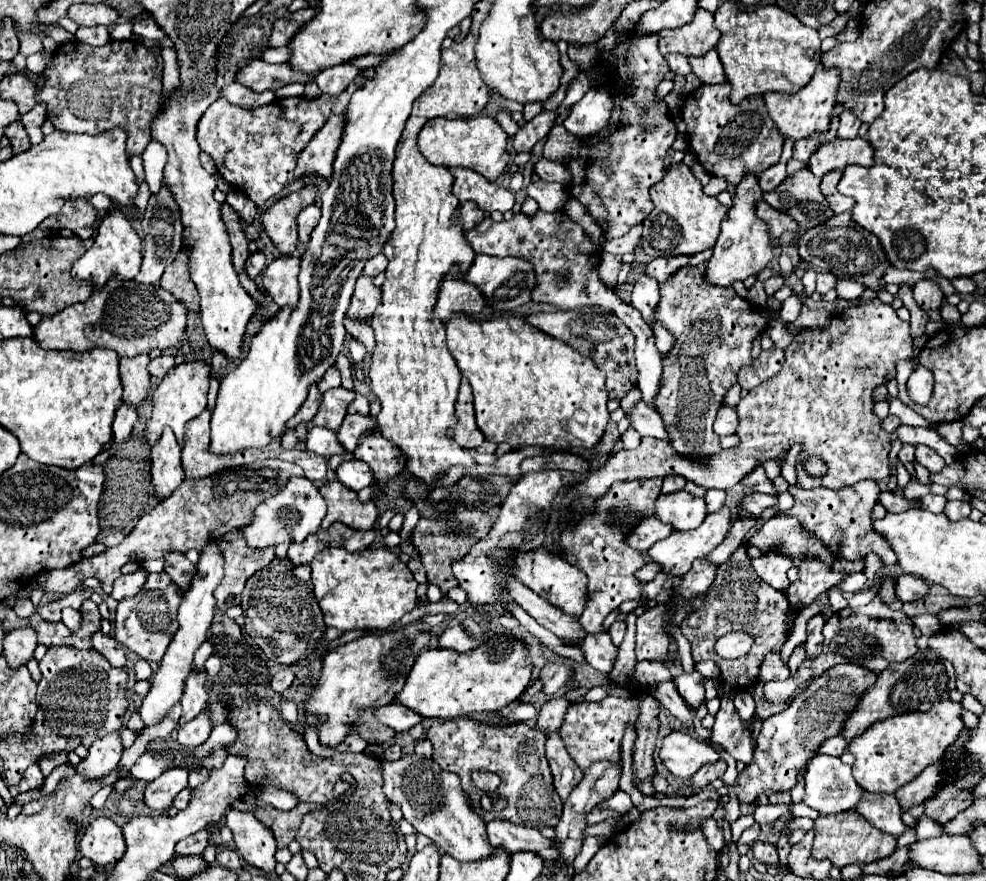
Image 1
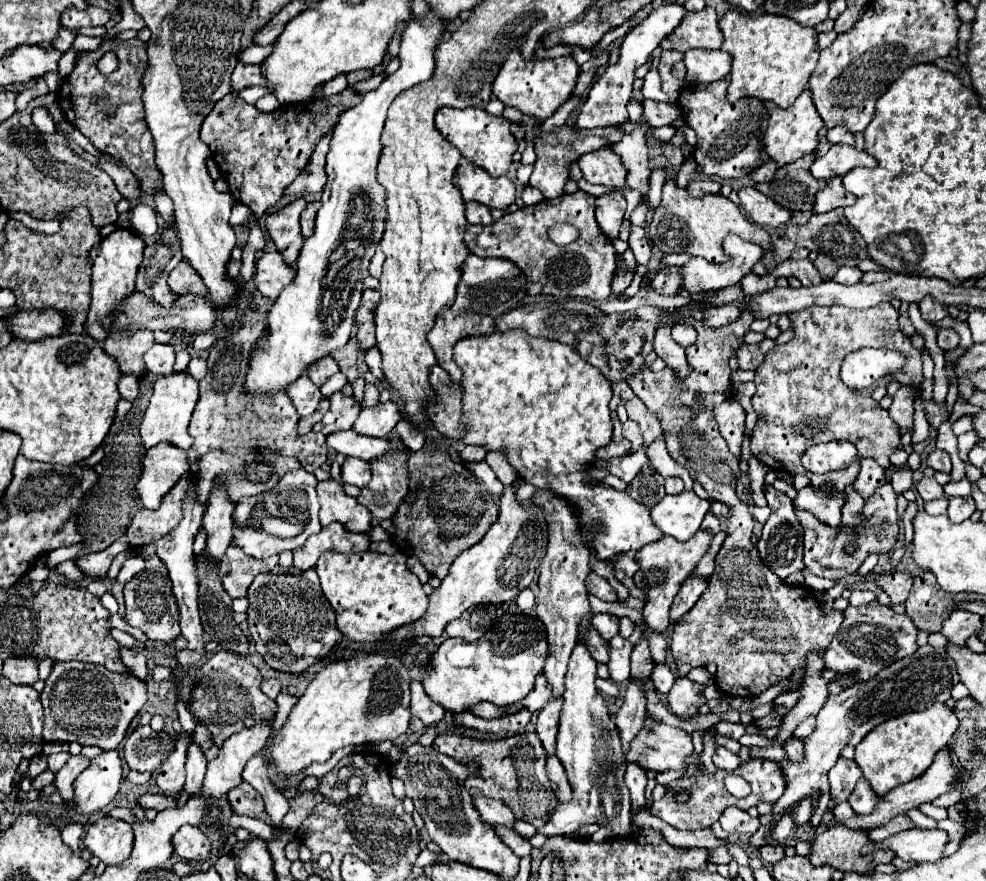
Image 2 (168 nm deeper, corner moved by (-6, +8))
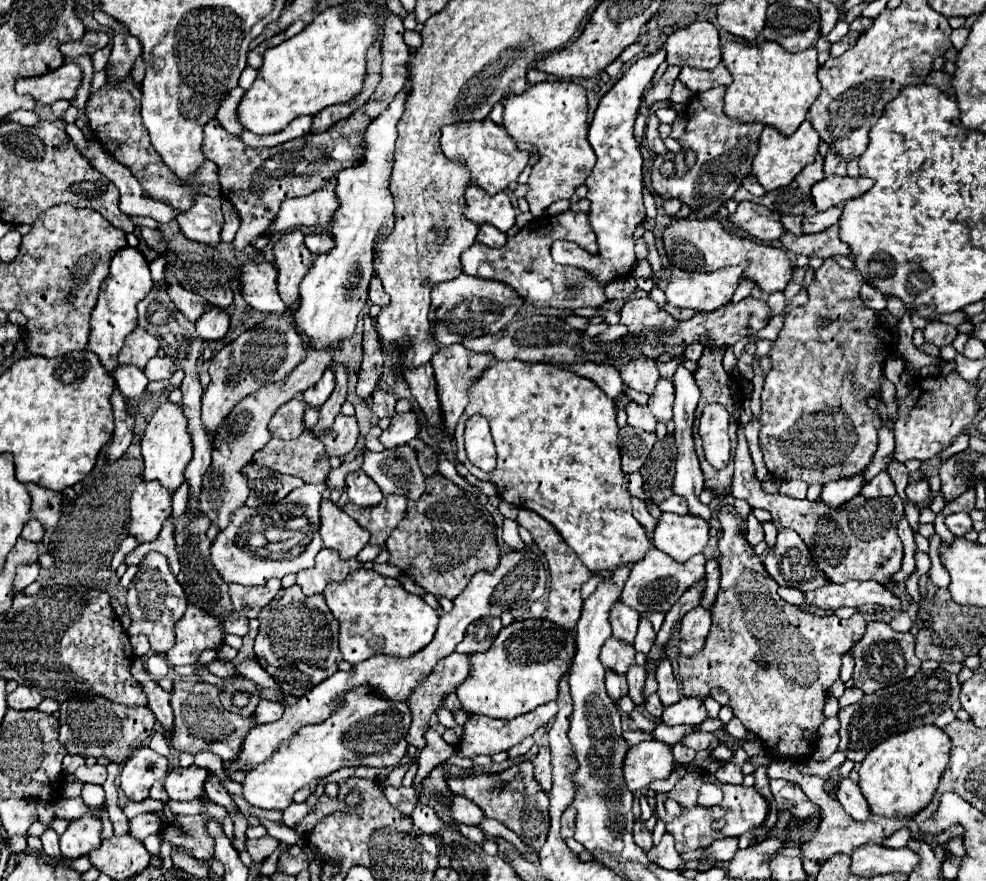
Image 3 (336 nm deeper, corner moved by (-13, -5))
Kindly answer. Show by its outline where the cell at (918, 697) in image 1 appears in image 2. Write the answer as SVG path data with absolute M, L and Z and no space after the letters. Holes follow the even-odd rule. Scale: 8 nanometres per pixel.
M923 645L911 657L895 661L891 667L877 673L877 677L843 689L837 697L829 697L817 715L815 731L805 739L805 761L803 763L783 763L787 789L783 797L775 803L771 815L761 815L761 827L751 837L751 845L765 845L777 841L781 845L797 845L797 841L813 839L817 825L831 801L827 771L839 759L843 747L855 747L873 727L879 723L909 713L921 711L937 701L947 701L951 697L953 685L959 683L955 661L945 649ZM803 805L809 805L803 807Z

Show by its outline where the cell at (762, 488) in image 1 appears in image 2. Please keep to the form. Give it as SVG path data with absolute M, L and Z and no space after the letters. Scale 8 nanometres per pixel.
M765 485L765 497L767 497L769 507L773 509L773 513L771 513L771 517L767 519L767 523L765 523L765 527L763 527L763 535L761 535L759 543L757 543L757 549L759 549L759 555L761 555L763 563L765 563L779 579L787 579L791 573L801 571L801 573L805 575L805 585L807 585L809 589L817 589L817 591L827 591L827 589L831 589L835 583L831 583L831 581L827 581L827 579L815 577L815 575L807 573L805 567L803 567L803 541L801 541L803 529L801 529L801 523L797 521L797 515L795 515L793 505L791 505L793 501L791 501L785 493L777 491L773 485Z

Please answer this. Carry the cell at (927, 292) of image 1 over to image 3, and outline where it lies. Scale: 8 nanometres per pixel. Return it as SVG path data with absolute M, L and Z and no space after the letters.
M928 322L926 328L924 328L924 338L926 342L930 344L936 344L938 348L942 346L948 346L954 342L958 330L950 324L942 324L942 322Z

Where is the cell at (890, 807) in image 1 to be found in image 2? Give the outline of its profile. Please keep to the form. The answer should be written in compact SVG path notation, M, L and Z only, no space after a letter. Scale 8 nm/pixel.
M861 779L861 781L855 785L855 789L853 789L851 797L849 797L851 807L853 807L859 815L873 813L873 807L877 807L877 801L881 801L881 797L879 797L877 793L873 793L869 781L865 781L865 779Z

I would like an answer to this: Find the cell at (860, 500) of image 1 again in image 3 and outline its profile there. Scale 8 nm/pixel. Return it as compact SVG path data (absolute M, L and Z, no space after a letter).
M882 470L878 476L874 476L870 482L864 484L862 494L866 498L878 498L878 496L894 496L896 490L894 490L894 482L890 480L888 472Z

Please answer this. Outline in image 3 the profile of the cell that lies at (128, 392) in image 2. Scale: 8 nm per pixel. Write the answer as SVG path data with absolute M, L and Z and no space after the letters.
M118 366L118 370L112 372L112 376L126 400L140 398L148 386L148 378L136 366Z

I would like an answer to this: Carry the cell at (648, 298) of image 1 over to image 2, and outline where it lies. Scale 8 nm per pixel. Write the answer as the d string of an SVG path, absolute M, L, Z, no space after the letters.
M663 315L661 321L663 321L663 325L655 333L653 349L655 349L657 357L661 357L669 367L673 367L681 377L685 377L685 375L689 375L691 369L685 359L685 349L681 345L677 345L671 337L671 327L675 325L675 321L669 315Z

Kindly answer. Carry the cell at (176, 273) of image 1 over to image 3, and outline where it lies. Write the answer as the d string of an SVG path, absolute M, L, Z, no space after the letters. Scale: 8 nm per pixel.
M172 284L168 286L168 296L174 302L174 306L190 320L196 322L206 310L208 310L208 302L196 294L196 292L188 292L184 290L180 284Z

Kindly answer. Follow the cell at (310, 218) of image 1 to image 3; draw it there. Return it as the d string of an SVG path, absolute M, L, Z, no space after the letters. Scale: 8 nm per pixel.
M322 232L322 234L308 234L306 240L304 240L304 244L306 244L306 248L308 248L314 256L320 256L320 254L332 250L332 246L334 246L332 234L328 234L328 232Z

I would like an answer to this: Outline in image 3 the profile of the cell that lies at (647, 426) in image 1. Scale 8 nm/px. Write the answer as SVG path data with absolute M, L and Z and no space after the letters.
M586 362L584 366L564 366L564 370L570 370L576 376L584 376L588 380L592 380L594 384L598 384L612 400L622 396L622 380L620 374L614 366L604 366L604 364L594 364L594 362Z

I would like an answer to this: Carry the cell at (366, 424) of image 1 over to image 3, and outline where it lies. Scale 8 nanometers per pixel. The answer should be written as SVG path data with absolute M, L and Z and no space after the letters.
M416 412L396 414L394 422L392 422L392 428L386 430L386 432L382 432L380 442L386 448L408 444L412 438L418 436L418 430L420 430L420 426L418 426L418 414Z

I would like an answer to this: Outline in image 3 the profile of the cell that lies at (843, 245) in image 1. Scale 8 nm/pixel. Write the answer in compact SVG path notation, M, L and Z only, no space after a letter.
M830 226L824 232L818 234L804 234L804 236L796 236L792 232L784 232L780 238L780 244L784 250L790 250L794 254L804 254L808 258L816 256L816 258L832 258L836 254L842 256L850 256L850 248L838 238L838 226Z

